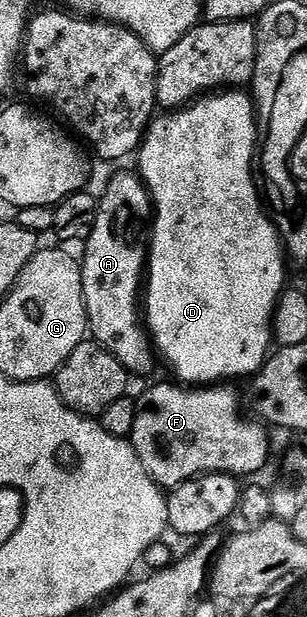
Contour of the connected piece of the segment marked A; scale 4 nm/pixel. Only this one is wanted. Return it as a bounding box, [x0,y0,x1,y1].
[82,173,157,375]

